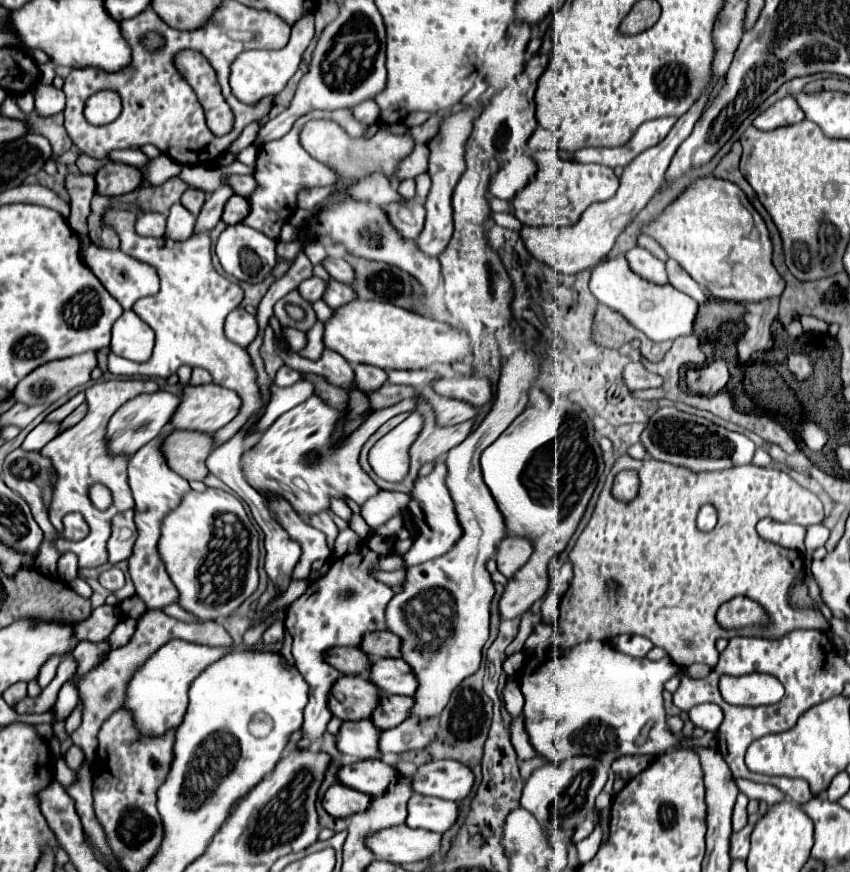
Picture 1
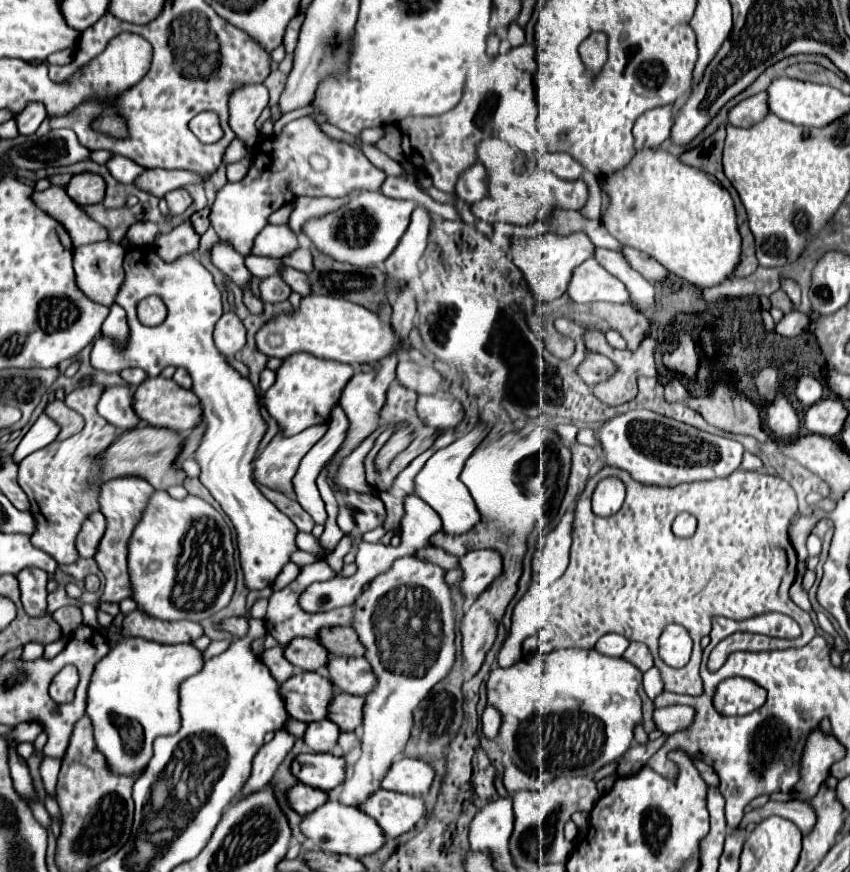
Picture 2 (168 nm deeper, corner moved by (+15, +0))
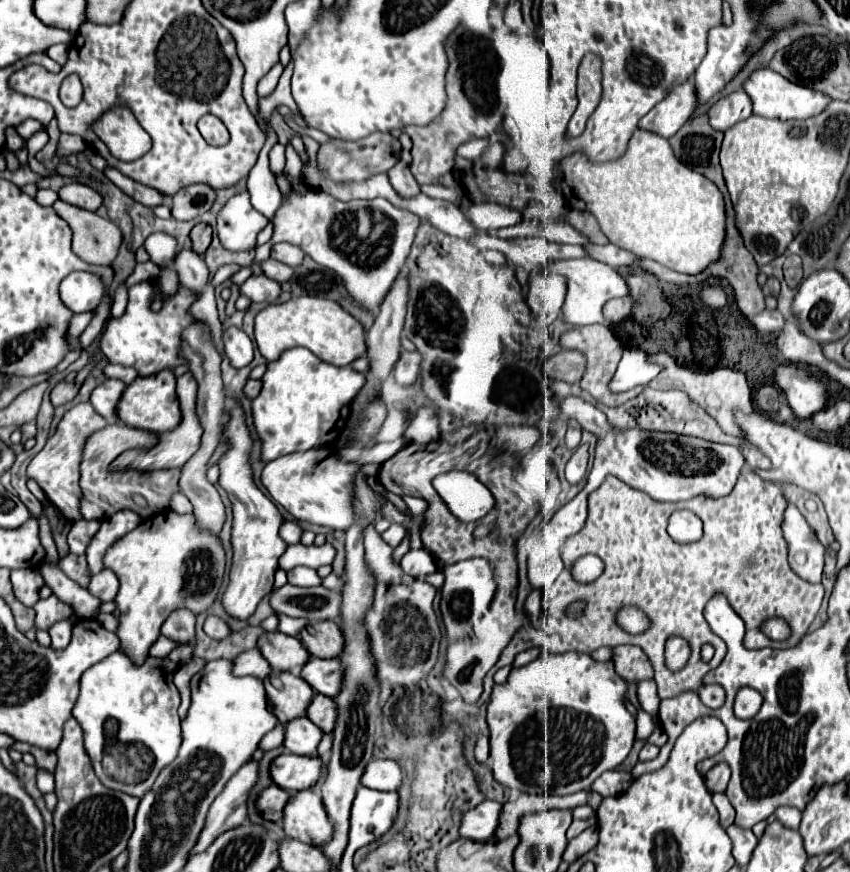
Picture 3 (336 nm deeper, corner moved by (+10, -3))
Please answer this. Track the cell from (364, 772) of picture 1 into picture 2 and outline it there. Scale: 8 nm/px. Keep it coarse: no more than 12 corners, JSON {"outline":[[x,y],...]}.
{"outline":[[302,752],[290,768],[298,782],[330,790],[344,782],[344,758]]}

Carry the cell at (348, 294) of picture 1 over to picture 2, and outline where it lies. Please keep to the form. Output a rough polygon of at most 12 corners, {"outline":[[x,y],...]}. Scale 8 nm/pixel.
{"outline":[[288,266],[280,268],[280,278],[298,294],[310,294],[304,272]]}

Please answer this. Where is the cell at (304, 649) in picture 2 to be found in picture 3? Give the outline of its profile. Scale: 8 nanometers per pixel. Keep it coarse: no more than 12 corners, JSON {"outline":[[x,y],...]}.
{"outline":[[263,633],[259,651],[273,669],[299,671],[309,651],[297,637]]}

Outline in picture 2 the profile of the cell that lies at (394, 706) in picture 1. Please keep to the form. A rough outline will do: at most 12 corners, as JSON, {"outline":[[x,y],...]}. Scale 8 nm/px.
{"outline":[[336,692],[328,720],[342,732],[362,724],[364,698]]}

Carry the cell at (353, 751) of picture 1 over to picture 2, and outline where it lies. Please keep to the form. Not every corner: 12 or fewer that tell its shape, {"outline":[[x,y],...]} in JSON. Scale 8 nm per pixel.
{"outline":[[330,720],[308,724],[302,740],[312,752],[336,746],[340,730]]}

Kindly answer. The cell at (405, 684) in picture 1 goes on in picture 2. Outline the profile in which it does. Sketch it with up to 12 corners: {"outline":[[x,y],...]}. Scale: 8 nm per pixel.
{"outline":[[332,656],[332,686],[366,696],[376,682],[364,658]]}

